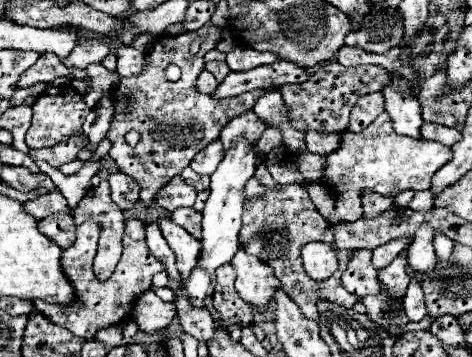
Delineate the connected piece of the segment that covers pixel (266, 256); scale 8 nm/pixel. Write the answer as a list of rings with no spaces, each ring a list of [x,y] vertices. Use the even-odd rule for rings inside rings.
[[[290,184],[290,186],[282,186],[280,190],[268,190],[268,194],[264,198],[246,200],[244,214],[242,214],[242,230],[240,230],[240,244],[244,246],[246,254],[256,256],[262,262],[268,262],[272,266],[274,276],[280,280],[282,290],[298,304],[302,316],[310,318],[310,320],[318,320],[320,312],[318,312],[316,304],[320,300],[328,300],[328,302],[344,306],[344,308],[352,308],[358,302],[358,298],[340,284],[340,274],[346,270],[350,250],[338,250],[340,268],[322,282],[312,280],[304,272],[300,250],[308,242],[308,238],[312,238],[312,234],[314,234],[314,240],[332,242],[332,232],[330,232],[328,222],[322,216],[314,216],[314,214],[318,214],[318,212],[314,208],[314,202],[308,196],[308,190],[300,184]],[[312,226],[316,226],[314,232],[312,232]]]

